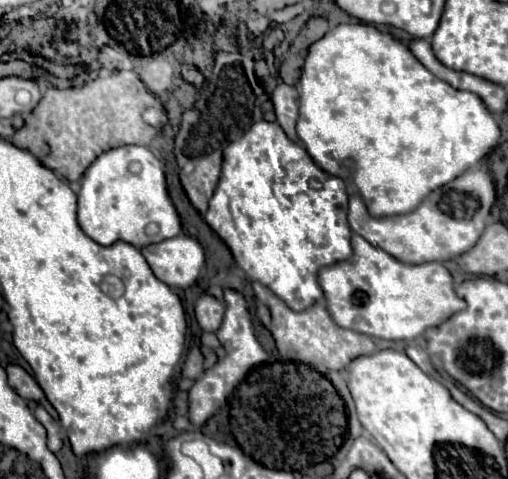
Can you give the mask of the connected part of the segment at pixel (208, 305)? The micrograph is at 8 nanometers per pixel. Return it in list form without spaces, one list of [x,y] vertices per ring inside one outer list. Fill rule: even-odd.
[[[201,295],[195,303],[195,317],[203,331],[217,331],[221,327],[225,305],[211,295]]]

